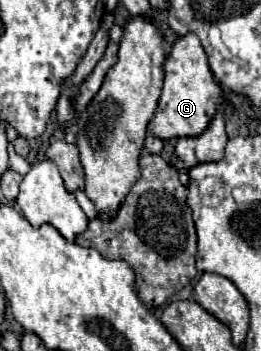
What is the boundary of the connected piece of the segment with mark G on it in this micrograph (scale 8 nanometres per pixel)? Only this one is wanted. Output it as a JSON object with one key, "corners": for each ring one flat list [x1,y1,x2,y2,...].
{"corners":[[187,33,175,41,173,49,169,51,163,63,163,71,163,93,155,117,149,123,149,133,163,141,173,137,195,137,203,133,215,115,217,101,223,101,223,95,213,81,213,73,207,65,207,55,195,33]]}

